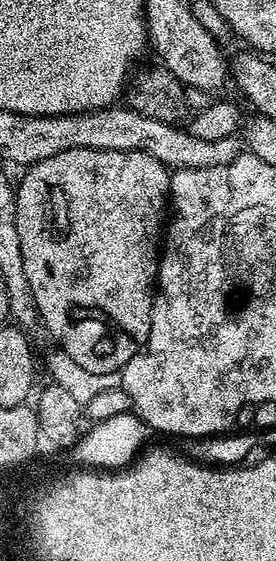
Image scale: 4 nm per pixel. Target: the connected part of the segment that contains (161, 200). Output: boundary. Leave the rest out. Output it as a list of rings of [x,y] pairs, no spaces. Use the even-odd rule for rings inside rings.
[[[81,146],[56,152],[56,156],[48,156],[48,160],[40,160],[23,174],[26,175],[23,176],[22,183],[18,182],[16,186],[16,227],[20,236],[24,273],[28,278],[28,285],[35,300],[35,308],[38,310],[41,325],[46,325],[47,332],[58,341],[55,342],[57,349],[72,356],[72,360],[76,360],[76,364],[80,364],[80,368],[97,374],[118,374],[126,367],[128,360],[132,360],[132,356],[136,356],[138,351],[146,345],[148,340],[158,281],[160,239],[164,234],[164,219],[168,214],[171,171],[160,160],[148,156],[148,152],[97,150]]]

